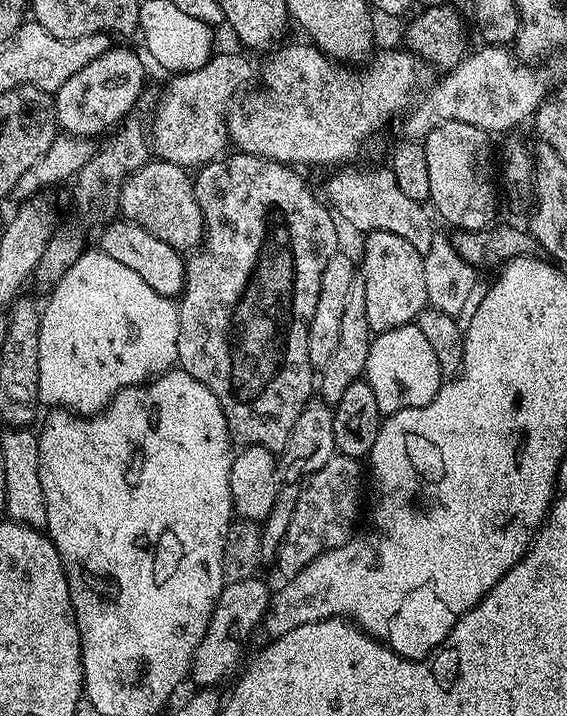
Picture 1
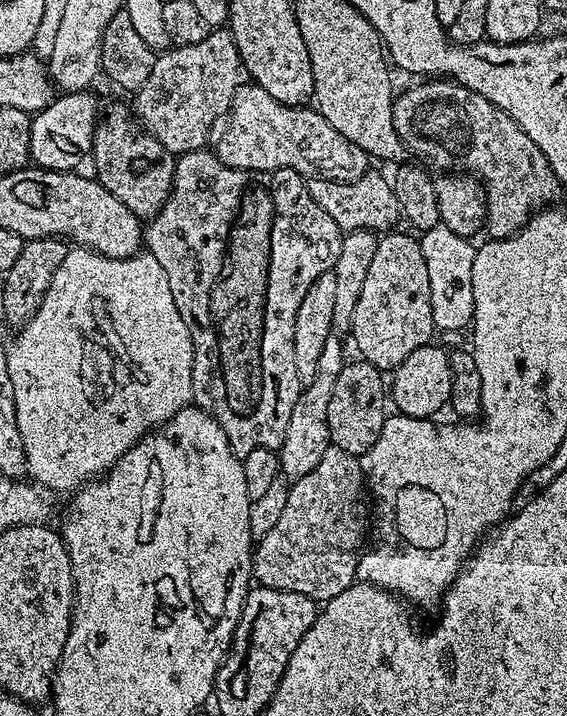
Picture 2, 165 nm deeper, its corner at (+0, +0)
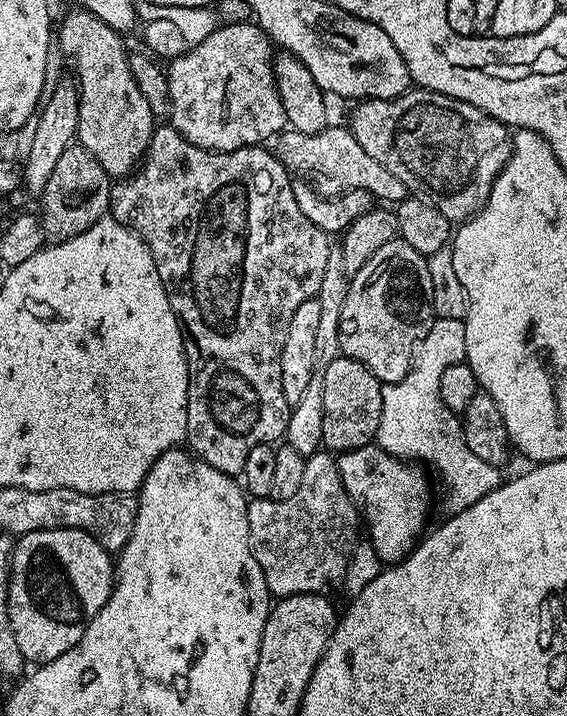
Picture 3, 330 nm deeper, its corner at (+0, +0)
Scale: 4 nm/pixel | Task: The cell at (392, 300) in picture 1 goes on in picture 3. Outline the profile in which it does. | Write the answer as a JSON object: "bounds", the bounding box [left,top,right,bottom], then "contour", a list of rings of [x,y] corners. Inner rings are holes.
{"bounds":[340,239,433,385],"contour":[[[402,239],[391,240],[390,242],[386,242],[386,246],[382,246],[382,250],[374,253],[374,258],[370,258],[370,262],[366,262],[366,266],[362,266],[362,270],[355,272],[351,279],[349,279],[348,289],[346,290],[346,306],[342,306],[342,314],[340,315],[341,353],[354,358],[358,362],[362,362],[362,366],[366,366],[366,370],[370,370],[370,374],[374,374],[374,378],[378,378],[381,385],[402,382],[402,378],[406,378],[406,374],[412,365],[412,354],[416,351],[417,346],[420,345],[420,340],[426,338],[433,319],[432,288],[430,270],[428,269],[428,257],[418,254],[418,250],[414,250],[414,246],[410,246]]]}

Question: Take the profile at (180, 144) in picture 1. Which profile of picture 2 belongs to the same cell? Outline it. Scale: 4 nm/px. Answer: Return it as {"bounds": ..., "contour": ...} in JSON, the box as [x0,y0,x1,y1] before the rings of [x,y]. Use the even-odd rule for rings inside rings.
{"bounds":[214,82,370,182],"contour":[[[248,82],[236,91],[234,107],[226,123],[228,125],[225,126],[224,133],[215,137],[217,140],[214,151],[216,157],[231,168],[251,172],[273,172],[279,168],[289,168],[305,178],[317,176],[334,182],[357,180],[370,171],[369,156],[361,148],[354,146],[350,138],[342,138],[342,134],[338,134],[338,130],[334,130],[334,126],[330,126],[330,122],[326,122],[326,118],[322,118],[322,114],[316,111],[315,107],[286,106],[270,98],[270,94],[266,94],[266,90],[262,90],[257,84]]]}

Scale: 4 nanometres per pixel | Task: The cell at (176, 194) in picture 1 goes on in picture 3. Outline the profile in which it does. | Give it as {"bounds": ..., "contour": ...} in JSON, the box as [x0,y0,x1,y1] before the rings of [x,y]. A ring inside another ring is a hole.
{"bounds":[58,10,158,178],"contour":[[[75,10],[64,21],[58,24],[58,48],[68,56],[76,59],[75,83],[80,89],[80,101],[78,102],[78,130],[76,140],[83,148],[90,150],[106,170],[110,178],[123,178],[133,175],[137,171],[138,165],[144,159],[144,153],[150,146],[150,138],[158,127],[157,117],[152,114],[150,102],[142,98],[142,90],[138,90],[138,82],[134,82],[134,74],[130,74],[129,49],[124,49],[125,37],[106,26],[94,14],[83,10]]]}

